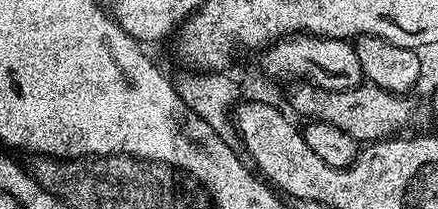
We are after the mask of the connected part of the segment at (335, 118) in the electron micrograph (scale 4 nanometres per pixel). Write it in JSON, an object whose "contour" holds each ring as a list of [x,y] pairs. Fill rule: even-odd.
{"contour":[[[304,80],[293,86],[296,86],[292,90],[293,115],[301,114],[304,120],[332,124],[352,136],[359,144],[371,144],[399,135],[407,131],[404,130],[407,126],[414,125],[420,114],[412,96],[392,94],[371,84],[361,84],[345,90],[327,90]]]}

